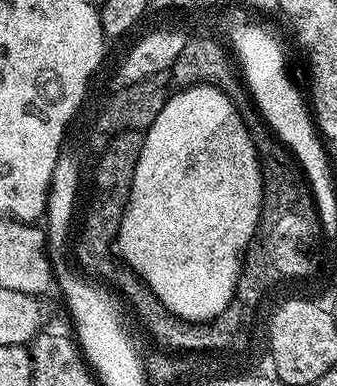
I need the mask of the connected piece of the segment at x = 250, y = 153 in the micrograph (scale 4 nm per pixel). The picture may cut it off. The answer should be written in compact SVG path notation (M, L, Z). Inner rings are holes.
M207 84L177 89L169 97L166 109L160 115L156 126L152 126L152 132L149 135L144 134L142 140L144 143L140 146L140 155L134 162L133 178L136 179L136 188L131 210L128 211L128 216L124 221L123 238L121 238L124 252L120 258L123 265L129 266L136 273L136 277L151 288L154 296L158 296L158 300L166 304L171 314L187 322L208 322L219 316L235 296L236 282L241 275L242 259L257 237L260 211L264 209L264 171L260 158L256 155L256 145L242 116L236 111L236 105L216 86Z

